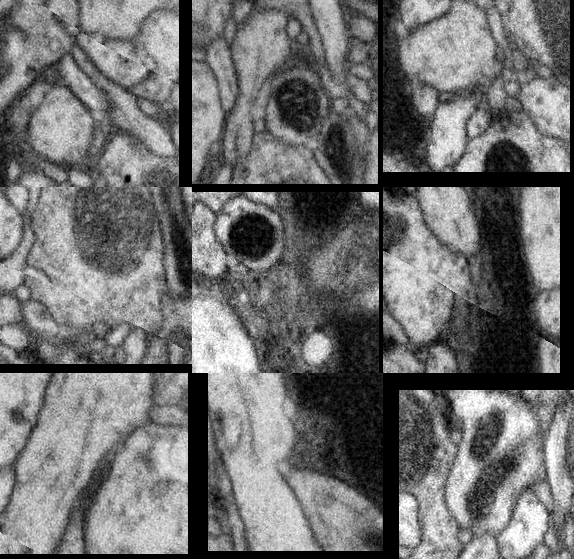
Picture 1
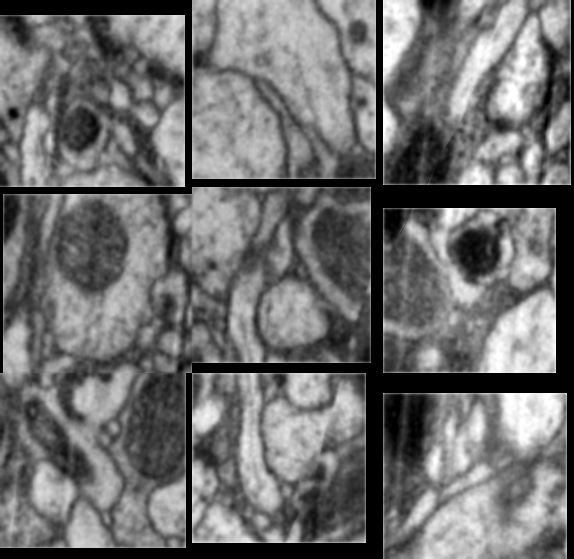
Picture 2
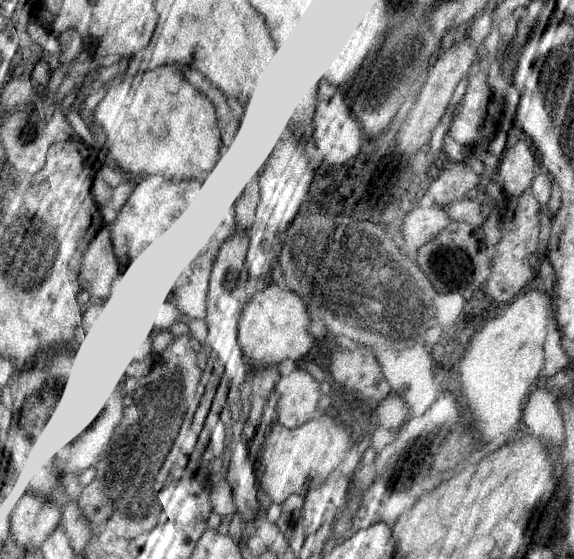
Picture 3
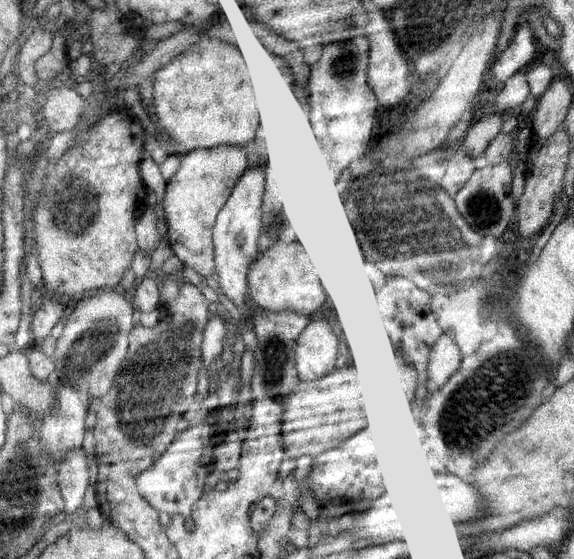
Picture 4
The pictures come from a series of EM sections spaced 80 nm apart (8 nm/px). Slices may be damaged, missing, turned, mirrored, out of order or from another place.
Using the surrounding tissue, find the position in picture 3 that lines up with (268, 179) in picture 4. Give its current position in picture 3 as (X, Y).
(258, 220)

